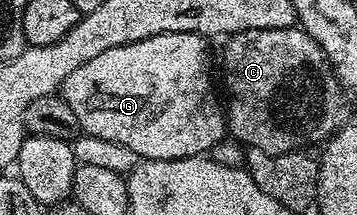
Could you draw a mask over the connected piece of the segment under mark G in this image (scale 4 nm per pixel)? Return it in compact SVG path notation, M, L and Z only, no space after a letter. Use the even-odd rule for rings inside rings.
M171 32L170 34L158 34L154 38L146 38L142 42L118 46L114 50L106 50L106 54L98 54L98 58L86 62L86 66L78 66L78 70L74 70L60 85L58 92L64 97L66 106L70 106L70 110L74 110L74 114L78 114L80 127L87 135L106 138L110 142L118 142L122 146L130 146L130 150L134 150L134 154L138 158L144 160L181 160L191 156L203 156L211 153L211 148L223 136L226 136L226 112L221 101L219 104L215 94L212 93L212 72L208 69L208 44L209 41L196 32Z

